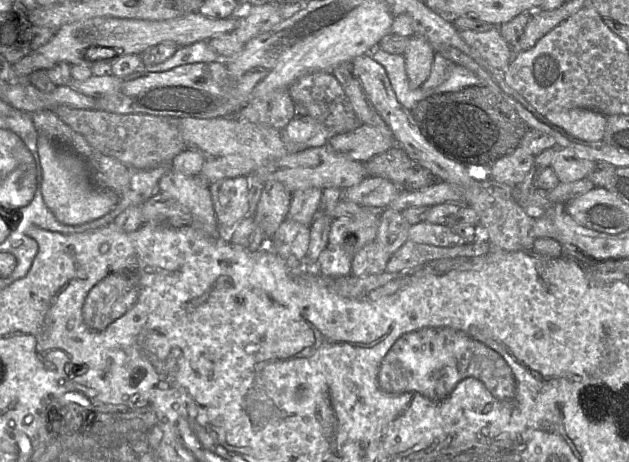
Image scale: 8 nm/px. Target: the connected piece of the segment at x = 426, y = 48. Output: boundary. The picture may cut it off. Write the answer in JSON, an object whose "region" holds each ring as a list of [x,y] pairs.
{"region":[[[413,35],[403,56],[410,87],[412,89],[421,87],[431,73],[435,56],[433,47],[425,38]]]}

